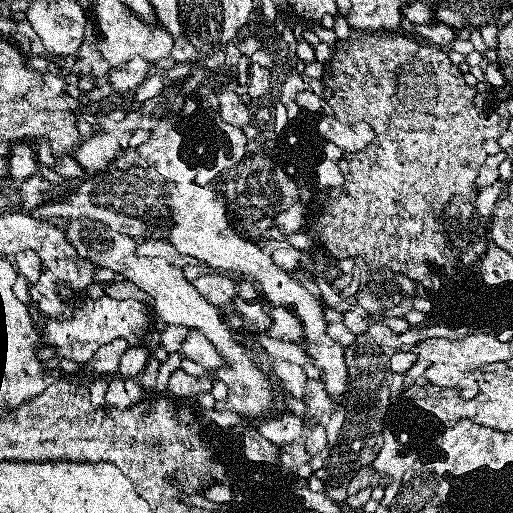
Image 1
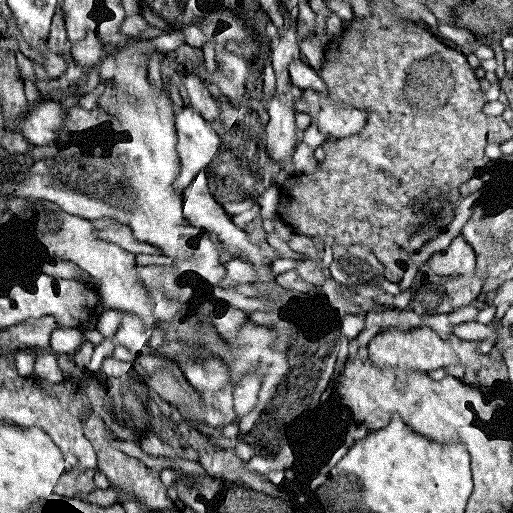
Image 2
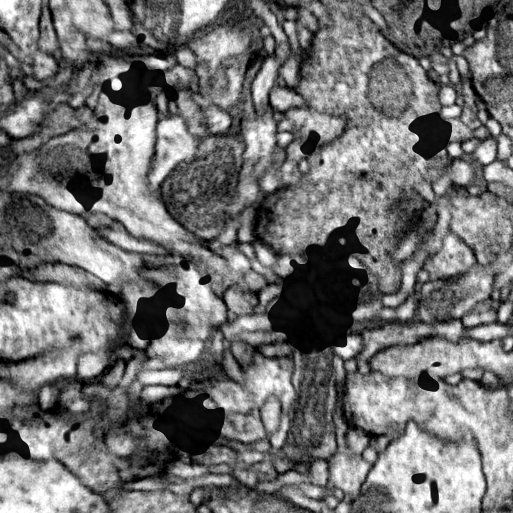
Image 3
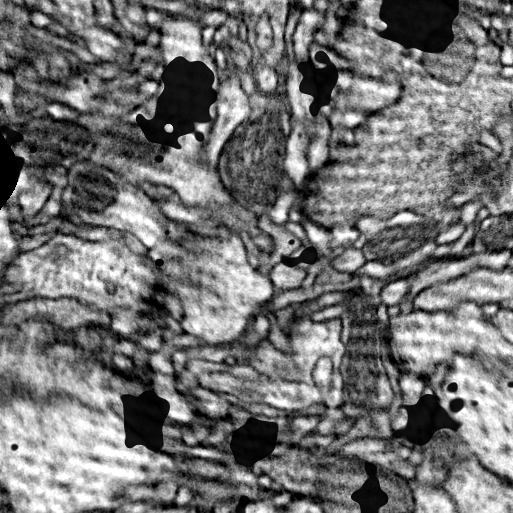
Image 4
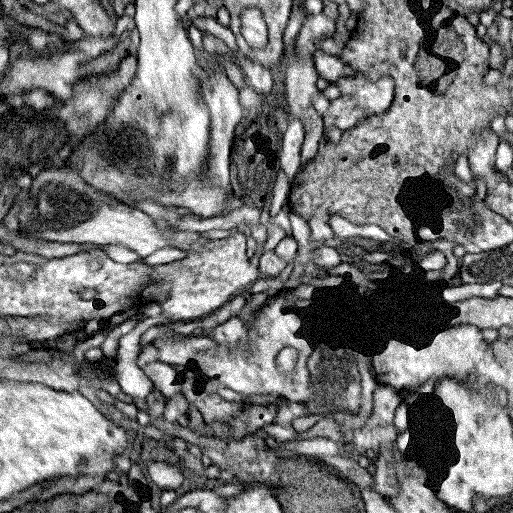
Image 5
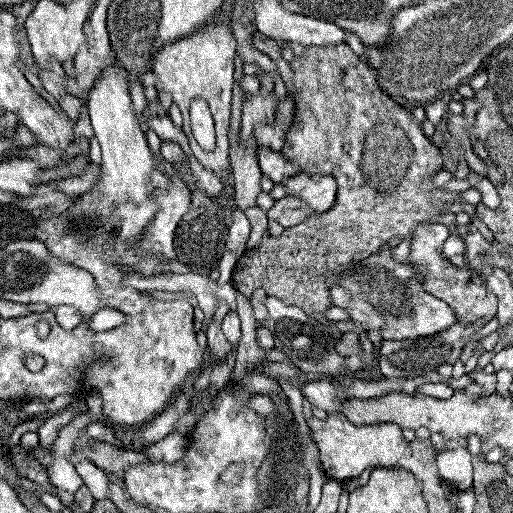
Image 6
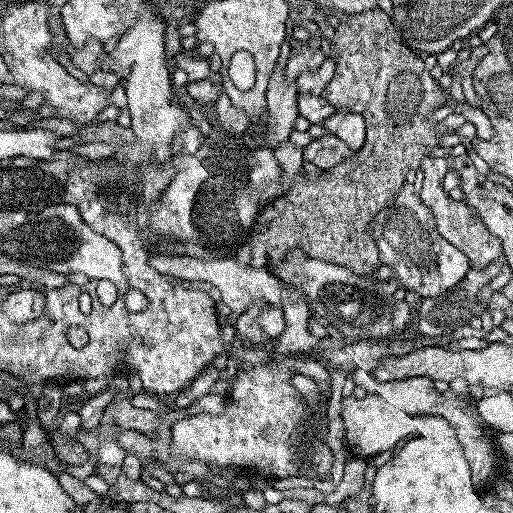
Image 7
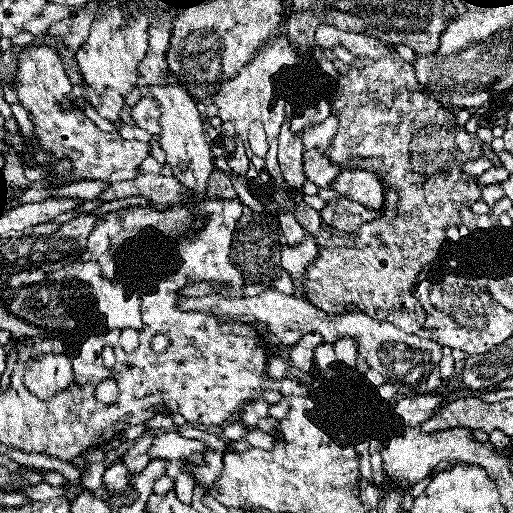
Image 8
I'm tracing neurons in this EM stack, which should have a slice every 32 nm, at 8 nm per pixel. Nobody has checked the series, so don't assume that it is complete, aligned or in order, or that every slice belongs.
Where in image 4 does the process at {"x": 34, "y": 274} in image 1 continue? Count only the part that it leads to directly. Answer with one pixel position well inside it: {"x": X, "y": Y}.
{"x": 33, "y": 201}

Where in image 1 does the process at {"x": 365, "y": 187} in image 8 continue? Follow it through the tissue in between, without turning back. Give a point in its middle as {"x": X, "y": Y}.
{"x": 348, "y": 137}

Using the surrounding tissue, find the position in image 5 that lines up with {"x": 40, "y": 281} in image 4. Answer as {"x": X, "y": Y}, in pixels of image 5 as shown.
{"x": 6, "y": 300}

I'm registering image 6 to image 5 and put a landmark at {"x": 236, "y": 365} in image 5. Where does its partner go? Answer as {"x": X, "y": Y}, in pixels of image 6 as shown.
{"x": 171, "y": 487}

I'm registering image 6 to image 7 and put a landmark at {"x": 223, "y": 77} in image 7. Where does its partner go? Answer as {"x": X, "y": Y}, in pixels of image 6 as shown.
{"x": 187, "y": 137}

